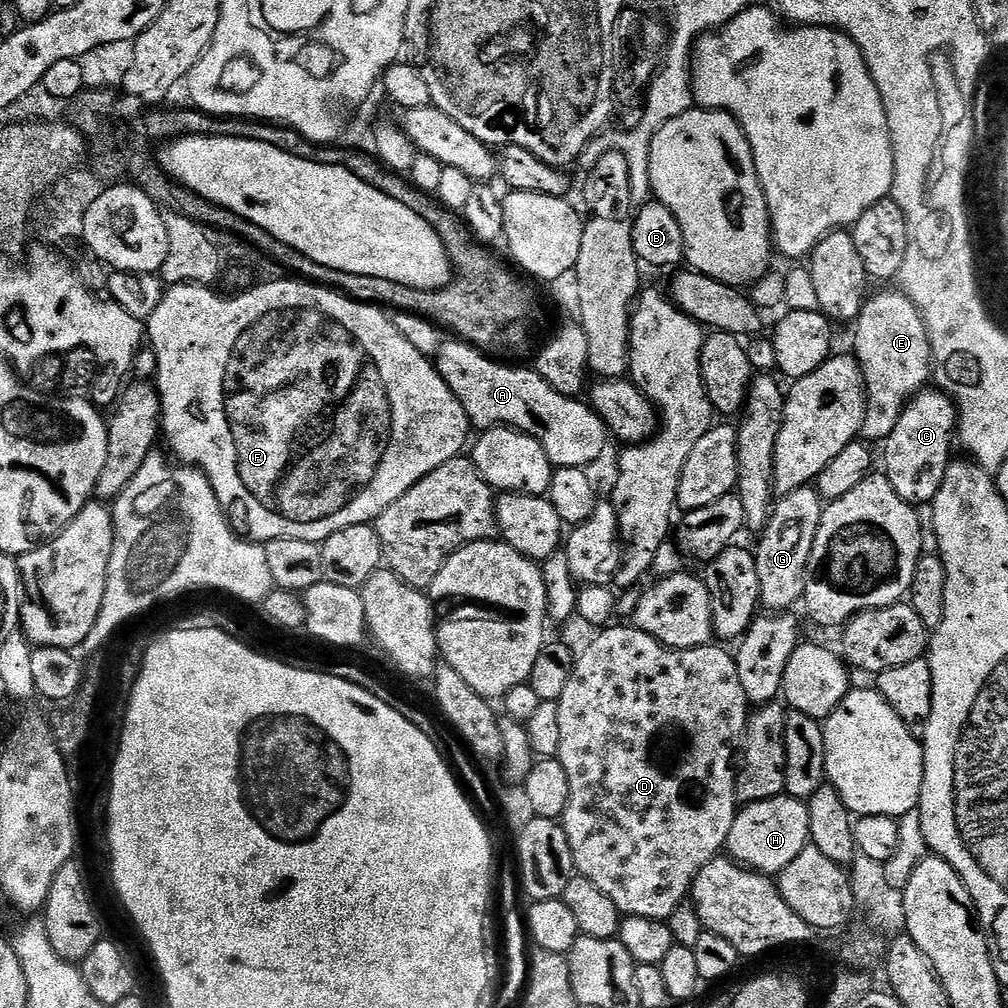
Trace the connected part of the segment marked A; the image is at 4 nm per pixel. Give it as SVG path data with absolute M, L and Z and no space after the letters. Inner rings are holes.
M459 338L445 339L434 363L446 386L450 386L458 402L462 402L473 429L503 426L533 436L542 450L546 450L546 458L550 458L553 469L587 469L588 464L603 454L610 441L608 426L600 421L597 412L583 399L558 394L558 390L551 388L531 367L511 368L508 365L511 363L497 362Z

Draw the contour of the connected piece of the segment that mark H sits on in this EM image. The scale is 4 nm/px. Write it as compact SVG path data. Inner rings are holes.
M790 795L766 798L766 802L745 804L730 826L726 852L737 864L751 868L761 874L779 874L783 868L790 866L804 848L809 847L810 814L807 803L795 800Z

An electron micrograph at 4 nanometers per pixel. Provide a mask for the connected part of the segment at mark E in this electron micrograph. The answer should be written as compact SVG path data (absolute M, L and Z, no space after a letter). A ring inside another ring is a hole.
M903 291L880 292L877 296L869 295L860 308L858 318L851 325L852 348L856 364L860 367L860 377L864 379L864 421L860 427L860 436L865 441L883 442L894 434L898 418L909 400L929 383L932 371L932 347L928 341L928 331L920 312Z

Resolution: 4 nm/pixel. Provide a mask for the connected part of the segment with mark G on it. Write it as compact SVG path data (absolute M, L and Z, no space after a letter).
M812 486L794 490L775 501L768 525L759 537L760 545L754 548L760 583L760 602L765 609L780 614L791 609L788 608L791 604L801 603L810 550L814 550L814 538L818 534L824 509L820 495Z

